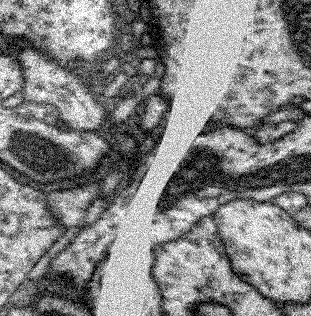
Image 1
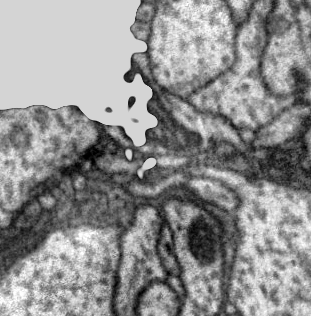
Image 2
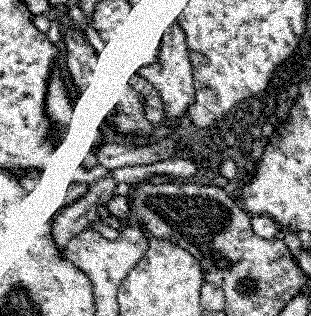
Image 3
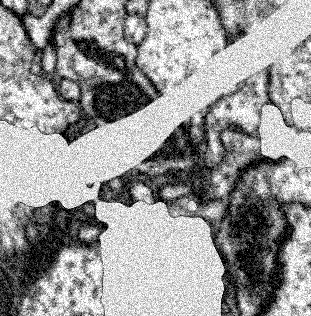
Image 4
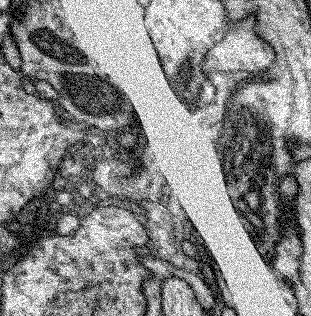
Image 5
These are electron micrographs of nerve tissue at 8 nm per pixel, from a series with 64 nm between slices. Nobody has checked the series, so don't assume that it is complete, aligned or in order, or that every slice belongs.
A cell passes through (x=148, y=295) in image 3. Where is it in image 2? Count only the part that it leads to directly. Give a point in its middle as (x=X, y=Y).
(x=193, y=35)

